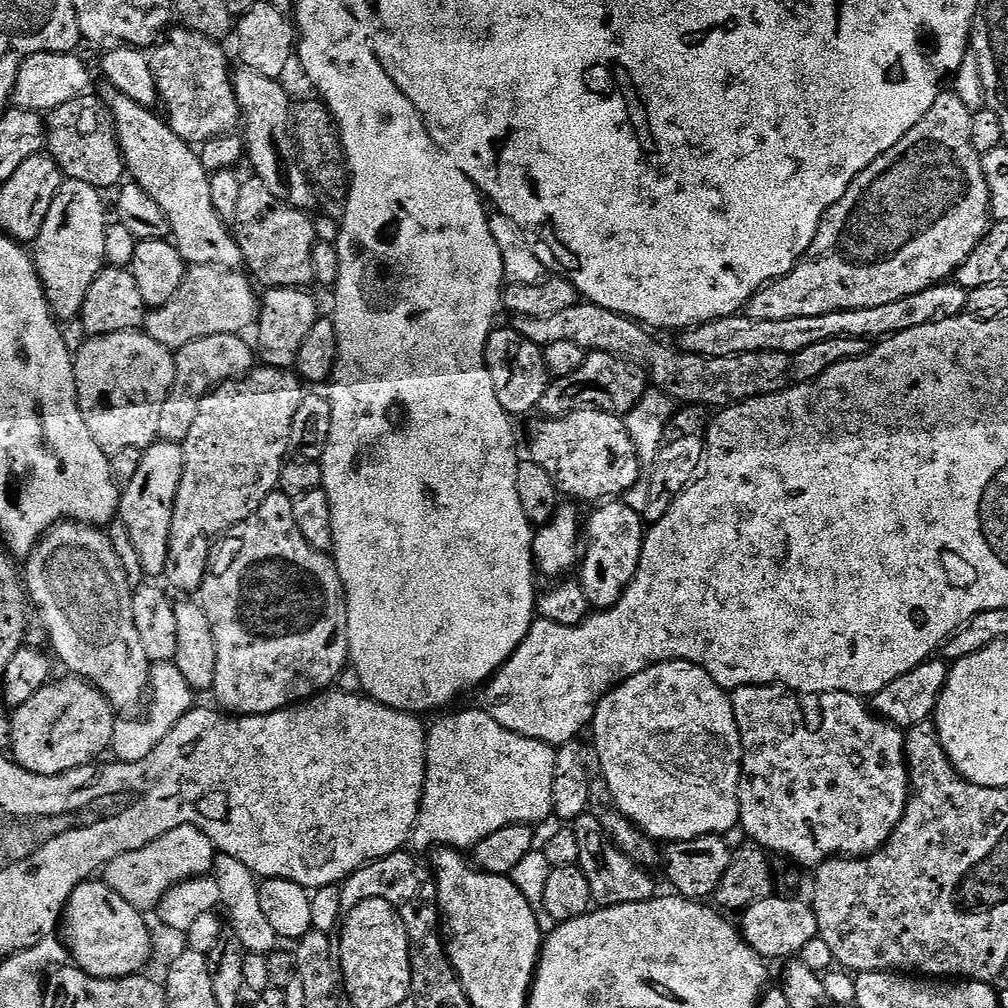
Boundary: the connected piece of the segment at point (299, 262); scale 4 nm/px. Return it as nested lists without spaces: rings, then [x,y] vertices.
[[[249,180],[249,184],[241,183],[238,188],[241,199],[238,213],[240,252],[248,263],[247,271],[257,281],[260,279],[265,289],[307,289],[316,276],[316,260],[312,257],[316,252],[316,228],[308,217],[311,215],[274,195],[261,180]]]

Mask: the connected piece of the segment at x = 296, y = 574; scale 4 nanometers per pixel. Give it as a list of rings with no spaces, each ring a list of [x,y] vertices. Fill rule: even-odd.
[[[283,490],[271,492],[264,499],[262,506],[250,518],[246,518],[238,526],[234,526],[230,534],[225,535],[222,544],[226,547],[215,553],[211,557],[208,565],[208,574],[204,578],[202,589],[202,606],[210,618],[210,626],[214,630],[214,646],[216,647],[216,682],[214,693],[220,699],[219,707],[225,713],[241,716],[265,716],[281,712],[284,708],[299,706],[321,694],[327,693],[333,687],[332,684],[340,675],[344,668],[349,667],[350,657],[348,654],[348,596],[344,592],[344,583],[338,574],[338,566],[335,559],[329,553],[320,552],[298,530],[298,522],[294,514],[293,497],[288,497]]]

